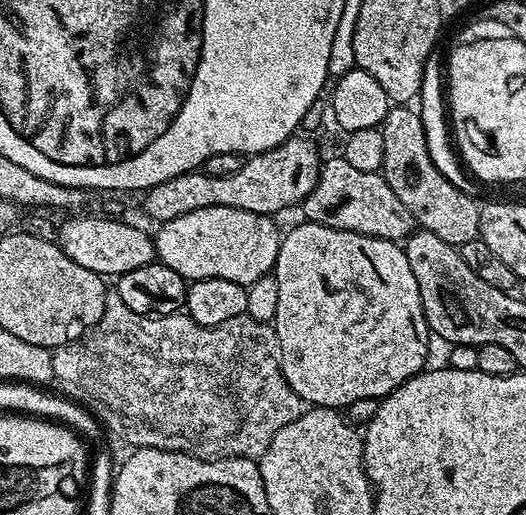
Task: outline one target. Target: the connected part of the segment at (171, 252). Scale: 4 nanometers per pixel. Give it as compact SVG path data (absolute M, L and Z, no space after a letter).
M200 208L163 223L160 231L155 231L156 258L166 268L174 268L189 283L221 278L234 280L234 284L246 288L254 280L273 273L282 230L272 222L275 221L269 215L239 208Z

